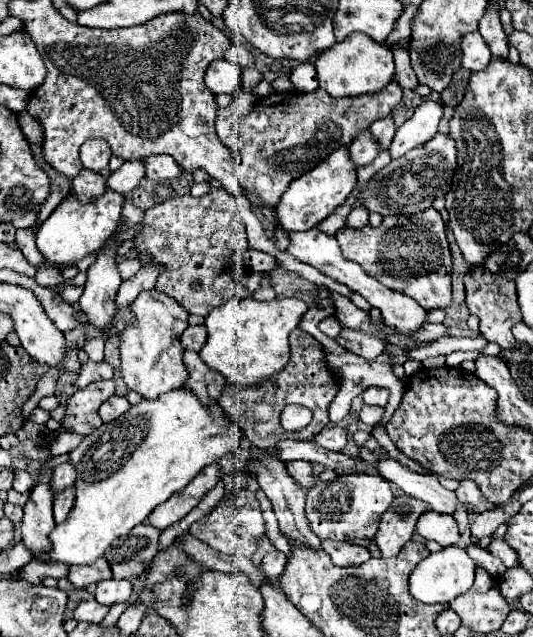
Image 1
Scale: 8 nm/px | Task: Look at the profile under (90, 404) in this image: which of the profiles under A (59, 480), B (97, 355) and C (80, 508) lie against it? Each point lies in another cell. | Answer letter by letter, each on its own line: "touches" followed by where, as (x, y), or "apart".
A: apart
B: apart
C: touches (95, 430)

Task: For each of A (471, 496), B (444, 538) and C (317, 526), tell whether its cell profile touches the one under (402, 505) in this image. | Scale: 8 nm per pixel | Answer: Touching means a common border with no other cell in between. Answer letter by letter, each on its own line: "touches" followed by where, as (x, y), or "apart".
A: apart
B: touches (418, 518)
C: touches (381, 516)

